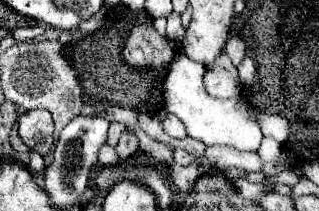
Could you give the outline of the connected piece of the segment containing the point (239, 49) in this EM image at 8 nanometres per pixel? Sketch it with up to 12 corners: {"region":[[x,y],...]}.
{"region":[[229,35],[225,51],[235,65],[245,57],[245,45]]}

